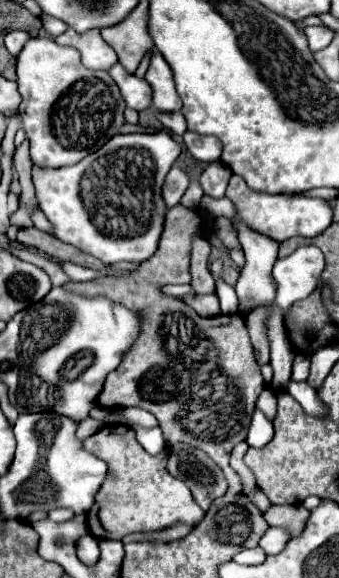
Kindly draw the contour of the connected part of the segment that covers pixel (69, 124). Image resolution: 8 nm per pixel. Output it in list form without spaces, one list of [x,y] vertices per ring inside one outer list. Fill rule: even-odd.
[[[33,37],[25,43],[23,51],[17,55],[17,85],[23,97],[19,115],[27,139],[31,141],[31,159],[35,165],[41,167],[75,165],[77,161],[81,161],[83,157],[105,145],[113,135],[117,135],[121,125],[125,123],[123,119],[125,101],[121,99],[119,89],[109,77],[109,73],[85,69],[81,65],[77,49],[61,47],[49,37]]]

